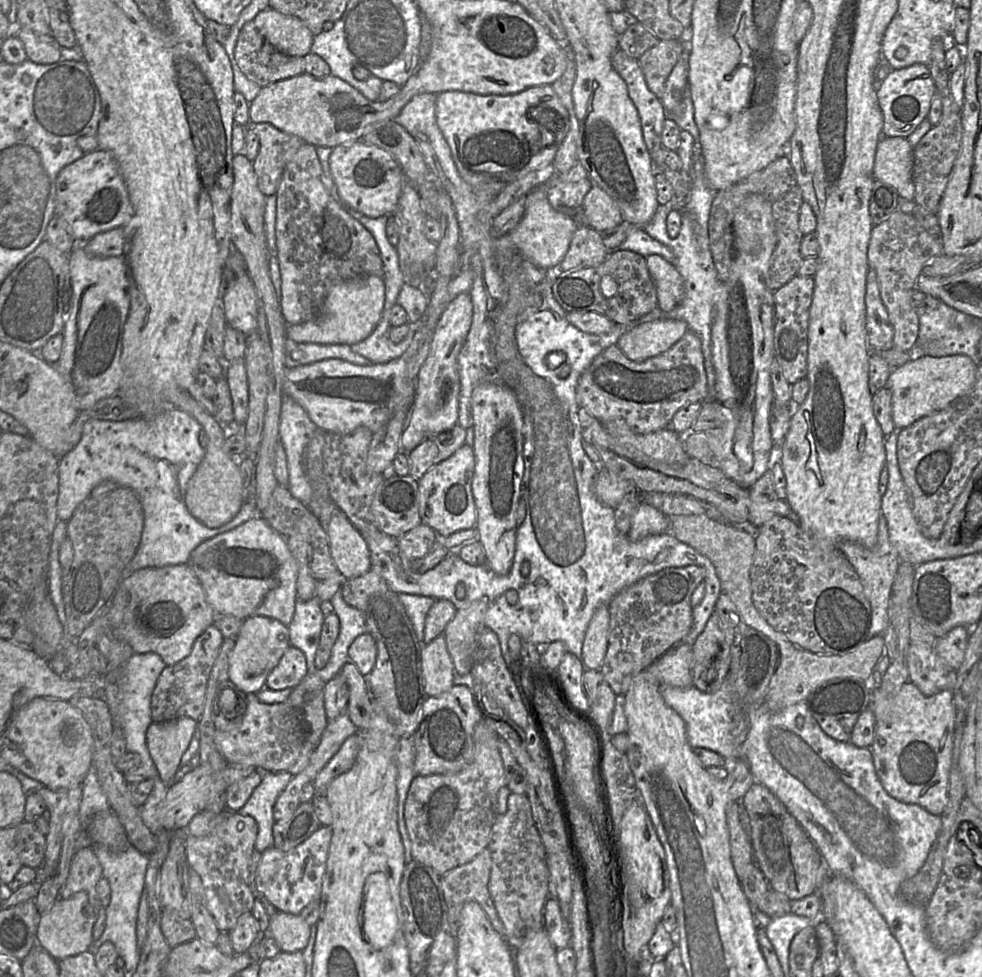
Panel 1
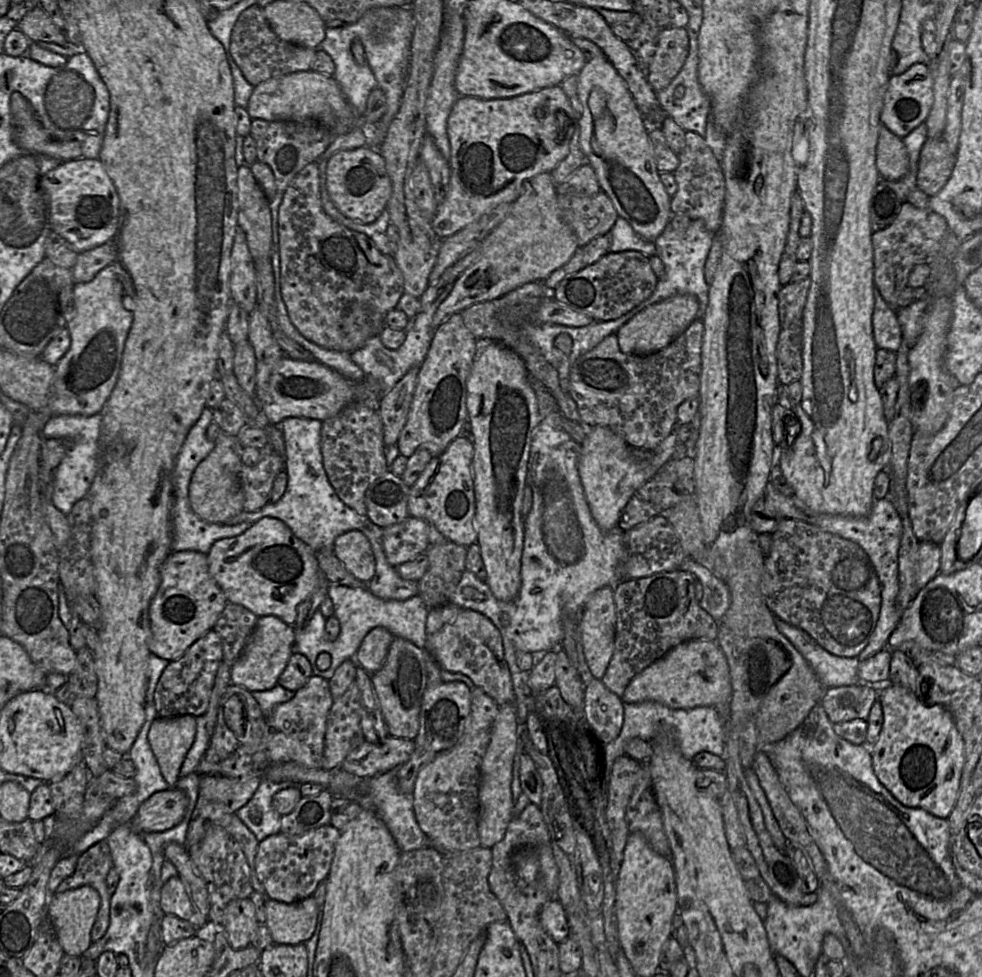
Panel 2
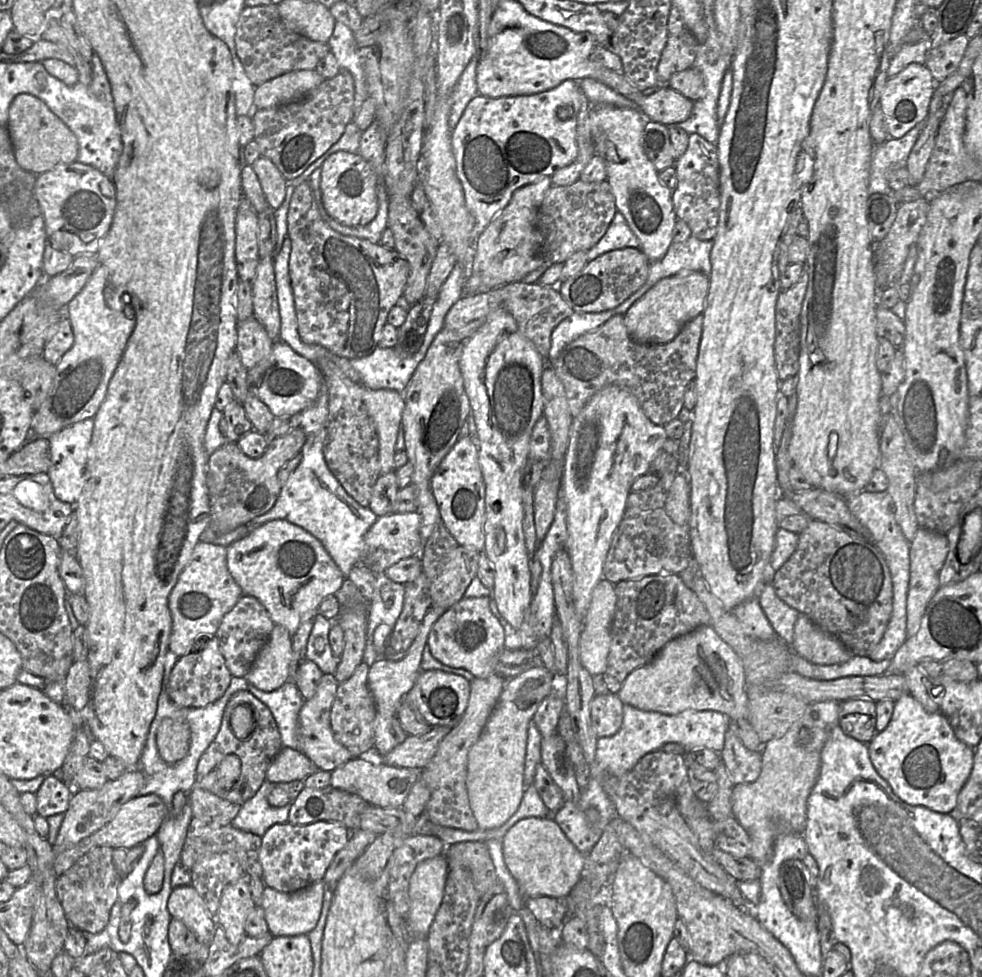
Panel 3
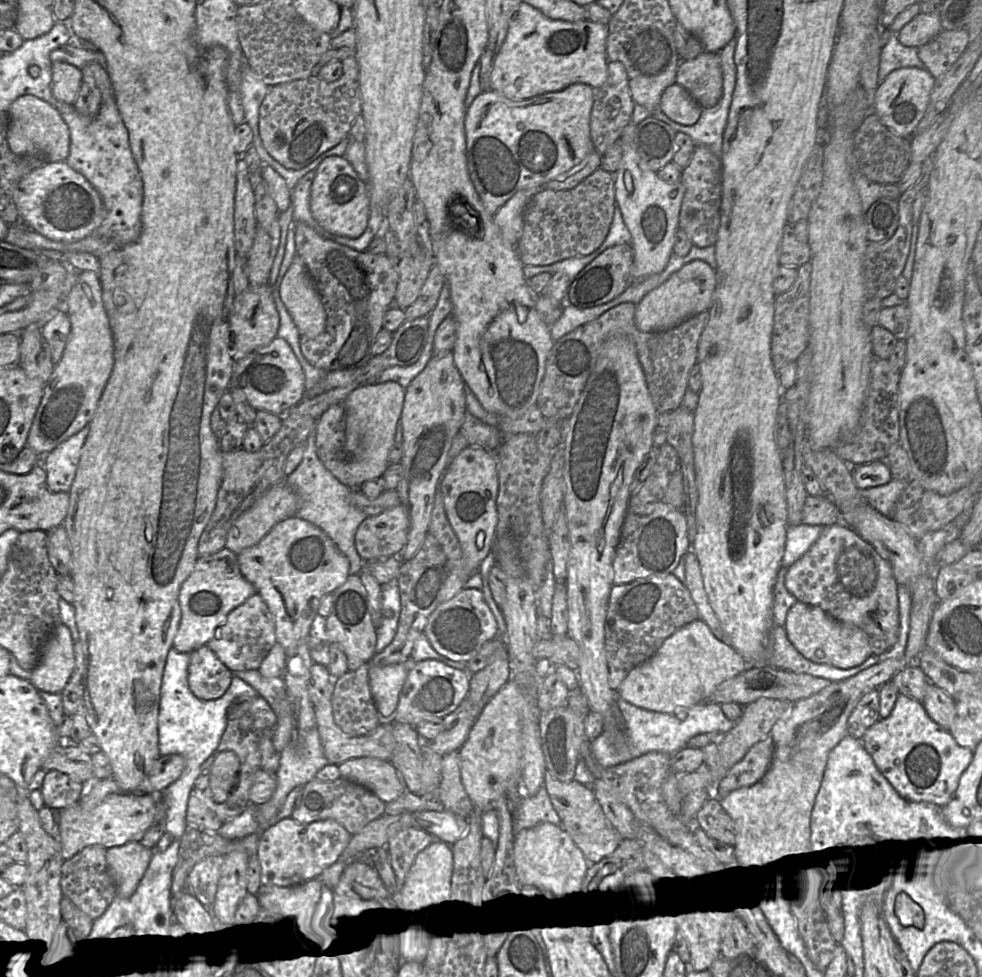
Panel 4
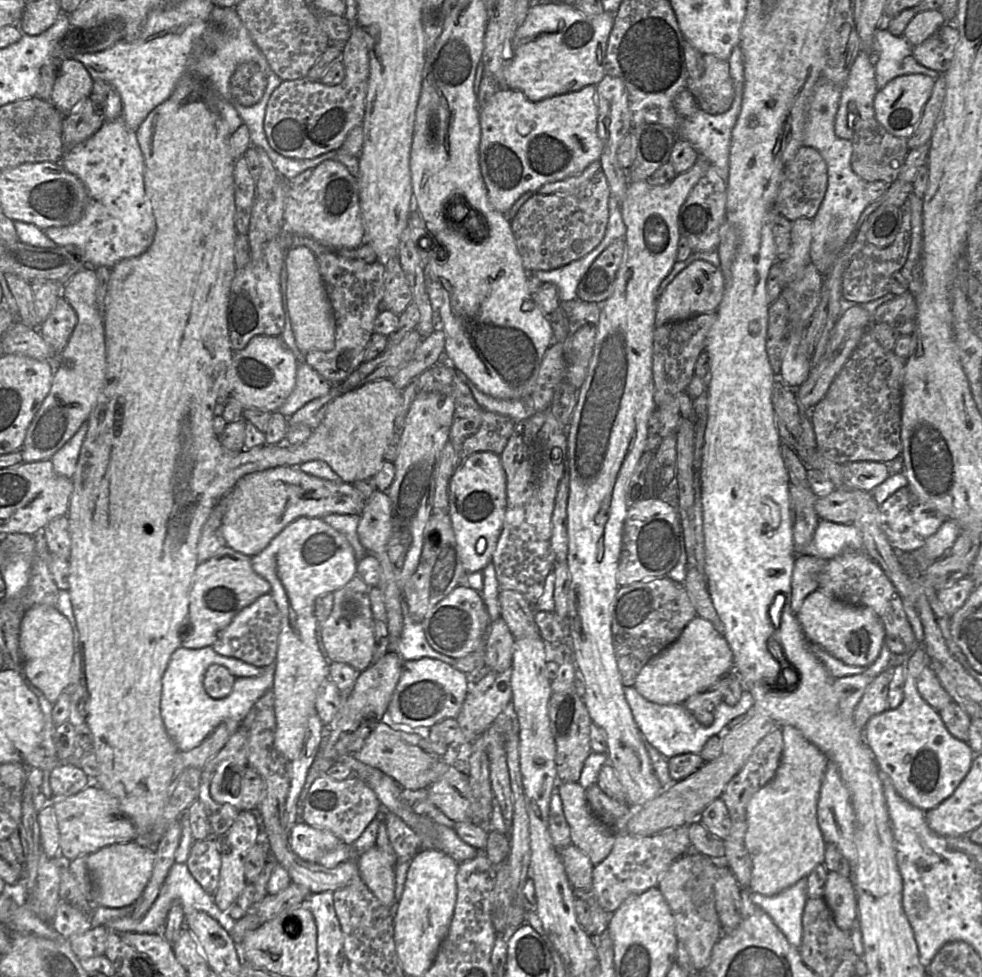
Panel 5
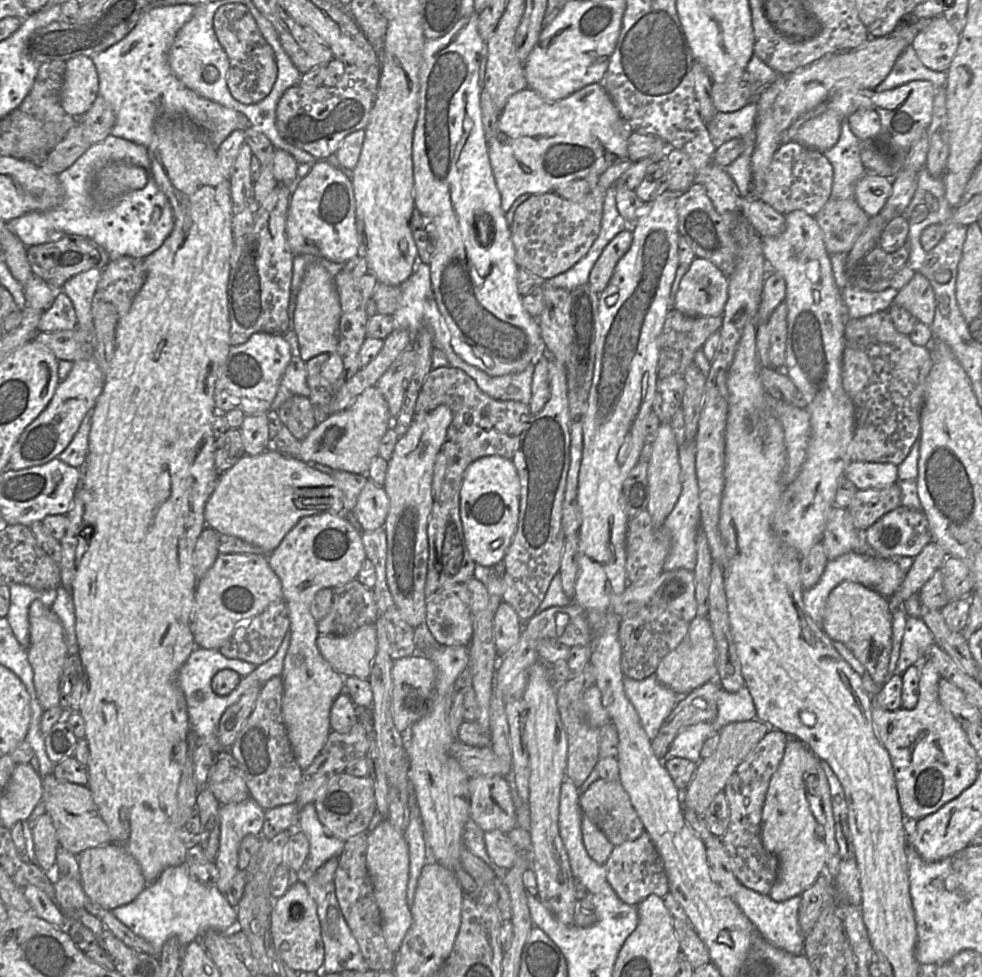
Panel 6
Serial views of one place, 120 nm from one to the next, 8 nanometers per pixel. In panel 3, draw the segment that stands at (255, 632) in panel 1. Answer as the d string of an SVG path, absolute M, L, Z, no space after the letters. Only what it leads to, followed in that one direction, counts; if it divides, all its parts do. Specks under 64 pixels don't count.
M275 624L245 679L262 691L274 691L287 681L292 657L292 635L284 626Z

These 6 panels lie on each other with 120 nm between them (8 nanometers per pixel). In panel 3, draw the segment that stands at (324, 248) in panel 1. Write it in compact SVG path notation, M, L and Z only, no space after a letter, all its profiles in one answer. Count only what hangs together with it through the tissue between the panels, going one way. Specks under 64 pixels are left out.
M307 181L302 182L294 188L287 213L287 235L291 240L291 252L289 257L289 276L294 296L295 313L297 318L297 328L301 340L306 344L321 345L331 353L349 360L362 358L370 355L376 347L382 336L382 331L387 323L387 317L390 310L397 304L403 296L404 289L409 276L409 265L407 261L395 250L389 250L379 243L372 243L366 239L354 236L343 235L333 230L322 218L312 190Z

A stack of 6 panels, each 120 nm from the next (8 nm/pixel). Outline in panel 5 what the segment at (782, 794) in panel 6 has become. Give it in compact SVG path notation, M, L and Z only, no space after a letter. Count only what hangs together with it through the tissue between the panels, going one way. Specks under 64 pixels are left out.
M793 726L781 727L783 751L773 777L747 804L745 847L752 860L750 891L774 896L824 862L826 842L817 822L817 802L828 757Z

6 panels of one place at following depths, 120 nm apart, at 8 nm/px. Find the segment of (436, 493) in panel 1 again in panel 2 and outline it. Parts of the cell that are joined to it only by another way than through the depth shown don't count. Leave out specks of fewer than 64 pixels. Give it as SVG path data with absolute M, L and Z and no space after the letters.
M459 435L445 451L428 463L416 482L410 487L408 499L410 516L433 524L446 539L465 547L477 542L476 499L471 475L473 456L472 441Z

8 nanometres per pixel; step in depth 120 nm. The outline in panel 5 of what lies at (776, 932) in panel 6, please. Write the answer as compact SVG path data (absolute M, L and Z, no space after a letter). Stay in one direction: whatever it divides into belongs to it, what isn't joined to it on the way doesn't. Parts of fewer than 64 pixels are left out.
M807 877L774 896L751 891L750 898L764 910L786 937L800 951L803 928L802 915L807 901Z

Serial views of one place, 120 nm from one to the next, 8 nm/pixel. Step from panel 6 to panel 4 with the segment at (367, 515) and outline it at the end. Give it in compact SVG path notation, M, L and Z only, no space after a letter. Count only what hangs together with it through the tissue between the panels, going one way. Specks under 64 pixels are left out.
M403 505L368 516L356 531L358 554L366 563L399 556L406 544L409 526L408 510Z

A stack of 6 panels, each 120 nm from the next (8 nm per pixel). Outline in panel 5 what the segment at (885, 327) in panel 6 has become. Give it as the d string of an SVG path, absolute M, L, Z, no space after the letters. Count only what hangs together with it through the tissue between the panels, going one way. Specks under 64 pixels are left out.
M872 325L835 377L824 397L811 410L817 451L838 464L855 461L890 463L901 457L901 412L906 360L884 349L876 340Z

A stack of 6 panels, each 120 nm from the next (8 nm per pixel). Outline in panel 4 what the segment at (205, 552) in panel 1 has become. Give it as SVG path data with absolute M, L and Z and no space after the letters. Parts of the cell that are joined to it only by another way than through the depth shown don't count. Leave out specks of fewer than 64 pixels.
M297 516L290 517L278 522L257 544L243 549L237 556L242 574L255 586L257 593L261 595L268 605L268 608L271 611L275 621L277 642L279 642L286 651L288 649L294 649L302 643L308 644L311 625L315 616L317 615L321 598L326 594L332 594L337 588L345 583L348 576L350 575L350 564L348 558L337 548L331 538L316 525Z

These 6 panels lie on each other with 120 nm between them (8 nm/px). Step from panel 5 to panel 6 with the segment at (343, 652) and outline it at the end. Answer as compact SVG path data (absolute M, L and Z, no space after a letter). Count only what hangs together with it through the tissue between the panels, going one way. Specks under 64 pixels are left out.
M356 578L333 588L330 611L317 621L319 634L348 636L378 618L373 589Z

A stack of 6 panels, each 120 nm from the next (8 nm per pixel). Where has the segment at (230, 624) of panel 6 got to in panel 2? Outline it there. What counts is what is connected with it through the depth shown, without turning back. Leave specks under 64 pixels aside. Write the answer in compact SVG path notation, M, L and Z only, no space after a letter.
M195 550L172 551L160 569L161 583L151 601L150 652L168 661L181 658L207 631L213 629L229 603L209 570L208 556Z

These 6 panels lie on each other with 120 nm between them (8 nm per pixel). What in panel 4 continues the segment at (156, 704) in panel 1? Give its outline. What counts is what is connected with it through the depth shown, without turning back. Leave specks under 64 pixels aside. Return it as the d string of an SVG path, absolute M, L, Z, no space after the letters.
M209 645L190 653L188 684L201 700L215 700L223 696L231 685L234 674L216 656Z

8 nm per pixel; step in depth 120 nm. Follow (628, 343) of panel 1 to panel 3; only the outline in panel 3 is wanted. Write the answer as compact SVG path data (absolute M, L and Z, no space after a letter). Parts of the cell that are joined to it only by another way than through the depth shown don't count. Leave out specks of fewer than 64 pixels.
M700 271L662 278L624 314L624 324L629 335L644 344L670 342L687 322L704 312L708 291L709 276Z

